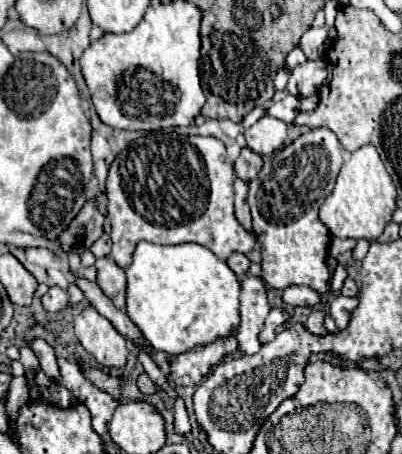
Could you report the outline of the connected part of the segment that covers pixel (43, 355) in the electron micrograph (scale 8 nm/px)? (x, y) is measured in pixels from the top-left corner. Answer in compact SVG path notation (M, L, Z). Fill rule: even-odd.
M35 339L31 343L31 349L37 355L37 359L41 363L41 369L45 371L45 375L49 377L49 381L57 383L61 375L59 375L59 365L57 365L57 357L53 353L53 347L49 347L43 339Z

